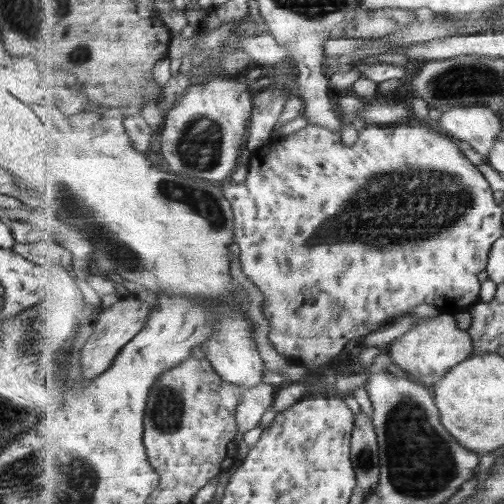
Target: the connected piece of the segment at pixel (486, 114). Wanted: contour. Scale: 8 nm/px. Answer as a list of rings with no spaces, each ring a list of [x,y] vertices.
[[[474,104],[473,106],[453,106],[447,112],[441,111],[438,127],[445,130],[450,136],[457,138],[459,141],[465,141],[471,145],[477,153],[483,155],[486,161],[497,143],[497,139],[502,133],[502,120],[492,108],[483,106],[482,104]]]

